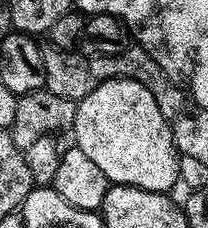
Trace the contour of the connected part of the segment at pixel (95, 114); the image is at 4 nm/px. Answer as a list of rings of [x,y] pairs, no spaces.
[[[117,78],[102,82],[94,90],[90,90],[90,94],[86,94],[86,98],[77,103],[71,131],[76,132],[75,147],[80,148],[82,154],[88,155],[97,164],[112,184],[138,186],[142,190],[165,194],[171,193],[172,187],[177,187],[180,179],[180,156],[172,143],[172,131],[166,118],[162,118],[162,110],[158,110],[154,94],[150,94],[150,90],[142,82]]]

